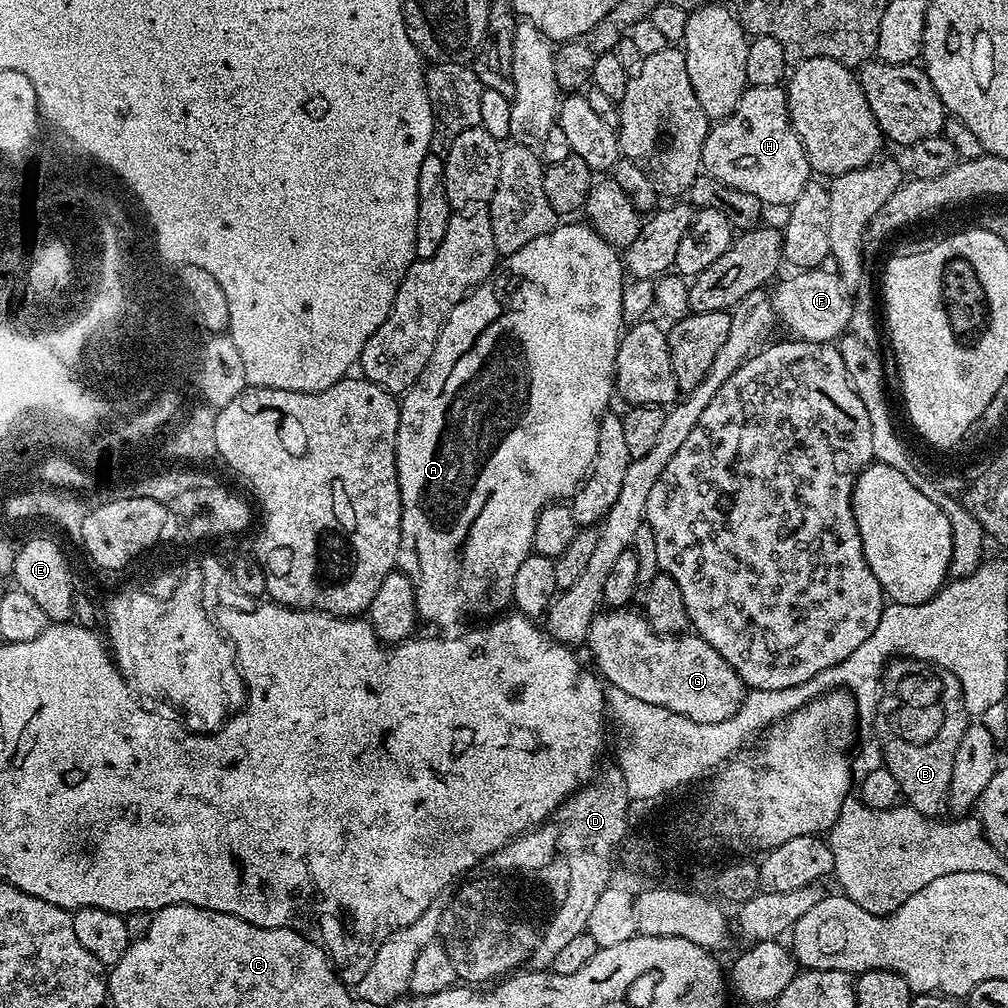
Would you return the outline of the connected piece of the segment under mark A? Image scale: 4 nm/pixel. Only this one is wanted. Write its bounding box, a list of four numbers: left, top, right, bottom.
[396,222,626,624]

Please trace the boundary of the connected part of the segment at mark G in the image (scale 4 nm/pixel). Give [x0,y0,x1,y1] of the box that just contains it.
[586,606,746,724]

